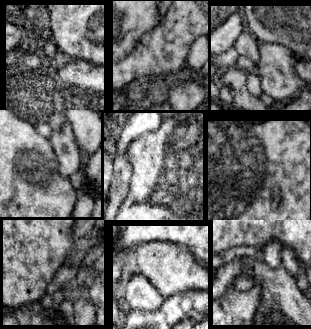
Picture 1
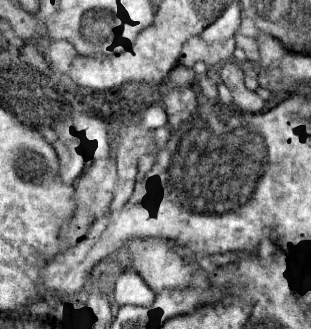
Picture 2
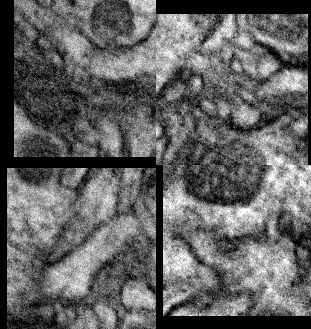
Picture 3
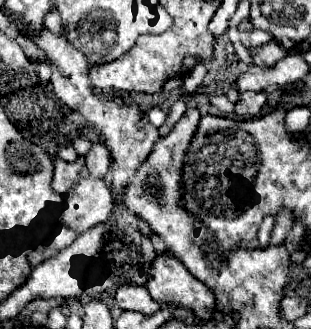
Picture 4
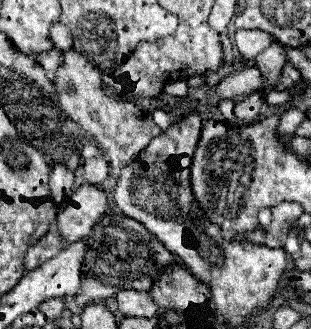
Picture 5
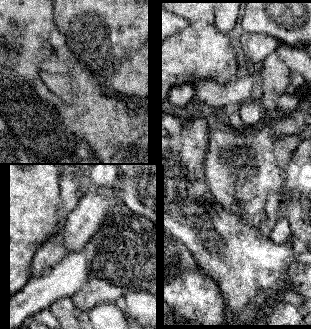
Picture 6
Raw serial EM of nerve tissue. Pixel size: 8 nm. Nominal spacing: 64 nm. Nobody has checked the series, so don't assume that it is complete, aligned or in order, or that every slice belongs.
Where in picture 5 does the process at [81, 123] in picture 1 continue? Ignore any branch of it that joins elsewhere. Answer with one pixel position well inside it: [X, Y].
[96, 171]

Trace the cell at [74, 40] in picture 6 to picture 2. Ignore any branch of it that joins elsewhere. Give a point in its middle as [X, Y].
[100, 10]

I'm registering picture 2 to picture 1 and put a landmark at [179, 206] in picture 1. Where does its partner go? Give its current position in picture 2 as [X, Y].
[184, 203]

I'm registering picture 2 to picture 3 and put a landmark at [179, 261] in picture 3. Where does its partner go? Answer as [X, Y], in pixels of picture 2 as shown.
[172, 274]

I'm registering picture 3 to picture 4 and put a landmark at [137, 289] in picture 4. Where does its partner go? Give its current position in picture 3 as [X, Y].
[143, 292]

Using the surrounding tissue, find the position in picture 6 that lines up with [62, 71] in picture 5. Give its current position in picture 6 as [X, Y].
[54, 69]

